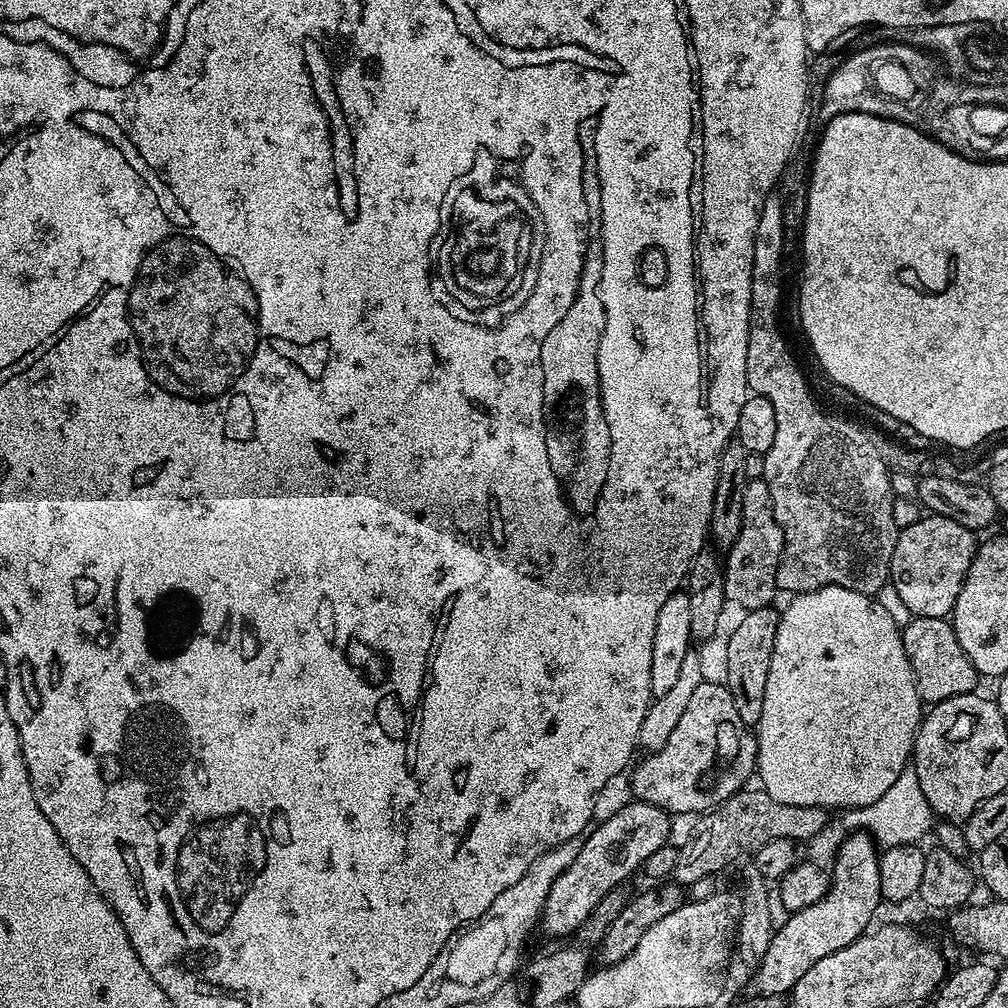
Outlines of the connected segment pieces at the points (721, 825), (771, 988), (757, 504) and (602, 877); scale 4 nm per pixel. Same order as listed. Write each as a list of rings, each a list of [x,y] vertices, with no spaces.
[[[763,790],[733,792],[728,801],[713,808],[703,817],[692,844],[683,845],[678,854],[671,879],[681,886],[689,886],[703,876],[716,876],[724,867],[732,866],[738,854],[755,853],[774,838],[790,838],[797,842],[812,840],[828,824],[829,813],[822,808],[786,806],[774,802]]]
[[[852,830],[847,835],[836,852],[836,861],[830,864],[832,884],[825,896],[814,902],[814,906],[791,913],[785,923],[773,931],[769,949],[760,963],[755,965],[753,972],[756,973],[748,984],[748,992],[753,997],[791,993],[798,978],[802,978],[814,962],[822,962],[826,954],[834,954],[842,950],[842,946],[850,946],[850,942],[869,931],[871,924],[868,923],[876,907],[882,904],[878,878],[880,852],[867,831]]]
[[[749,480],[746,494],[742,494],[742,530],[738,530],[738,538],[727,549],[722,564],[725,601],[749,612],[769,607],[773,603],[772,599],[778,596],[776,575],[783,549],[784,531],[774,518],[770,486],[766,486],[764,480]]]
[[[631,803],[618,809],[605,824],[596,829],[593,827],[583,837],[584,845],[578,858],[574,858],[554,886],[550,886],[550,894],[538,921],[546,935],[568,936],[578,931],[591,918],[592,911],[607,898],[611,888],[618,887],[631,872],[639,873],[646,858],[669,843],[668,835],[672,832],[669,813],[653,804]]]

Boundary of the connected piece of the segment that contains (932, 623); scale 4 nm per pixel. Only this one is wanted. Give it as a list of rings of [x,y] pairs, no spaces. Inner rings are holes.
[[[912,616],[909,621],[909,624],[905,623],[902,628],[904,649],[906,650],[906,658],[910,662],[910,670],[914,670],[914,678],[921,701],[925,705],[931,706],[946,698],[954,698],[958,694],[976,692],[978,673],[975,666],[970,662],[970,658],[966,658],[966,650],[962,650],[951,623],[945,618],[926,618],[925,616]]]

